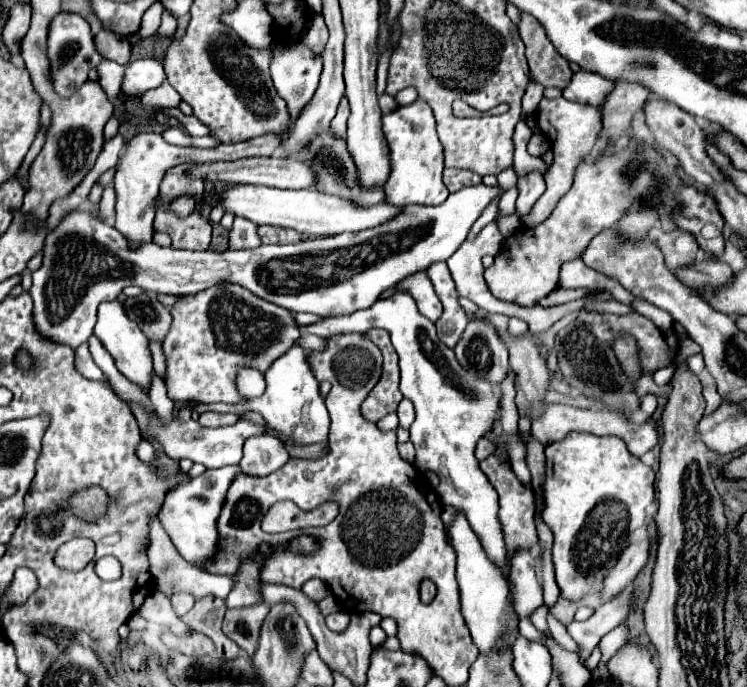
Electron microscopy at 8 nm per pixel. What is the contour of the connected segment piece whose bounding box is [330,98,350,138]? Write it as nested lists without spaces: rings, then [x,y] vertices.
[[[342,98],[340,106],[338,106],[338,114],[334,116],[332,126],[330,126],[330,132],[336,134],[336,138],[346,138],[346,120],[348,120],[348,114],[350,114],[348,100]]]

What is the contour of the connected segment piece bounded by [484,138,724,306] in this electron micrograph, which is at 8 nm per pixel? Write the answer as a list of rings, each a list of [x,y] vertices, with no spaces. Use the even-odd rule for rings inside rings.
[[[630,138],[628,144],[618,150],[608,144],[608,154],[600,154],[594,162],[580,162],[576,166],[572,188],[560,198],[558,206],[546,222],[536,228],[520,226],[514,236],[510,236],[496,256],[494,264],[484,270],[490,292],[506,302],[516,302],[520,306],[534,306],[536,300],[548,296],[558,288],[558,270],[566,260],[580,258],[582,250],[590,240],[604,228],[614,226],[632,206],[656,206],[660,216],[670,216],[678,230],[690,232],[702,250],[718,256],[724,252],[724,220],[716,210],[716,200],[708,194],[696,190],[696,186],[680,184],[676,176],[676,166],[668,158],[648,146],[648,154],[642,152],[642,142]],[[668,186],[668,188],[654,188]]]

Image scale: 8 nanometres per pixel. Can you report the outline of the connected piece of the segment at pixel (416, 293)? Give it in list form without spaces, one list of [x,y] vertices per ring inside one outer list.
[[[418,272],[410,278],[406,278],[404,282],[400,282],[396,288],[388,290],[382,294],[382,298],[388,298],[394,294],[394,290],[406,290],[414,296],[416,304],[418,304],[418,310],[420,314],[424,314],[426,318],[430,318],[432,322],[436,322],[442,314],[442,302],[438,300],[436,292],[434,292],[434,286],[432,282],[426,278],[426,272]]]

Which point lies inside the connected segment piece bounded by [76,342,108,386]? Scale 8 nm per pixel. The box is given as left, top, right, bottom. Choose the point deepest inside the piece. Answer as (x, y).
(86, 366)

